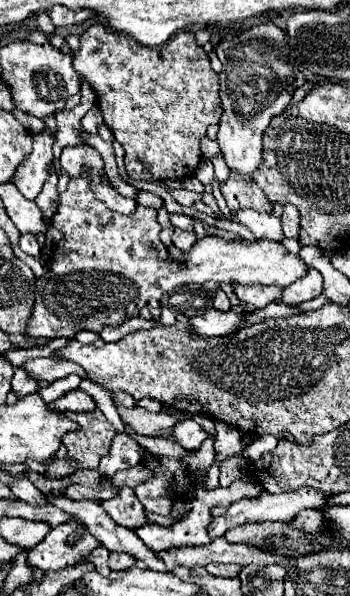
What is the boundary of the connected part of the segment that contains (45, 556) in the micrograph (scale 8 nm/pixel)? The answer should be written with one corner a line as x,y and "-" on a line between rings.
72,521
50,529
44,541
28,551
28,565
40,567
44,571
58,571
66,565
74,565
82,555
100,547
96,537
92,537
88,531
82,531
82,537
76,545
66,545
68,535
76,531
80,525
80,521

